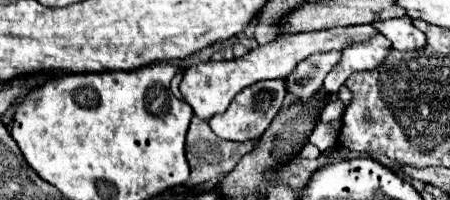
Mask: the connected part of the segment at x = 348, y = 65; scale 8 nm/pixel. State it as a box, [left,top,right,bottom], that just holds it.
[325,37,391,93]

